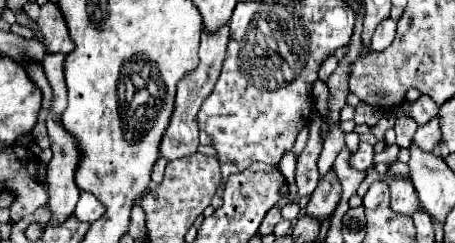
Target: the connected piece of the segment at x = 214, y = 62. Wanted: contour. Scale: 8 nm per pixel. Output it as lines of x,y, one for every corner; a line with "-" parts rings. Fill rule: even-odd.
228,26
222,28
222,32
218,32
218,36
206,36
206,32
202,32
202,40
200,40
200,64
198,68
194,68
192,72
188,72
180,82
178,82
178,92
176,92
176,102
174,102
174,112
170,116
170,124
160,140
160,156
166,160
176,160
176,158
184,158
196,152
198,148
198,124
196,124
196,116
198,116
198,108
202,106
202,100
206,100
206,96
214,90
214,84
218,80
218,72
222,70
222,60
226,56
226,44
228,44
230,36
228,36

